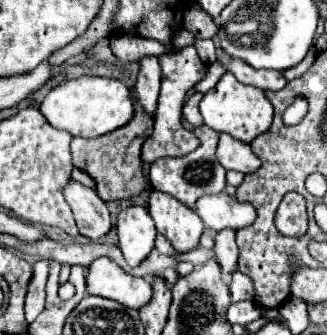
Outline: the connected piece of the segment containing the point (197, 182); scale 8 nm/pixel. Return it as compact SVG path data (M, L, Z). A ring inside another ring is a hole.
M201 125L201 147L197 151L193 151L191 155L185 155L181 159L163 157L163 159L157 159L151 163L149 179L151 179L153 187L175 197L177 201L181 201L189 209L195 207L195 203L201 195L221 193L225 189L225 169L221 167L221 163L217 163L217 157L215 157L217 139L219 139L217 131L213 131L207 125Z

